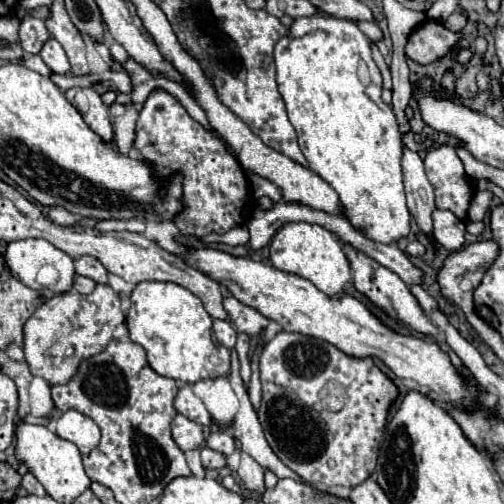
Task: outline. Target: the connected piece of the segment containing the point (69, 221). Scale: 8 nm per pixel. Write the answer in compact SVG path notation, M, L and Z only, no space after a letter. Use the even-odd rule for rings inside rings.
M51 207L51 209L49 209L49 219L51 219L55 225L75 225L75 215L69 213L69 211L63 209L63 207Z

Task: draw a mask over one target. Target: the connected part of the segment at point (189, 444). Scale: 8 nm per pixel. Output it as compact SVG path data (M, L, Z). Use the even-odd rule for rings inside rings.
M175 415L173 419L173 439L179 445L181 451L191 451L197 449L205 437L203 437L203 427L191 421L185 415Z

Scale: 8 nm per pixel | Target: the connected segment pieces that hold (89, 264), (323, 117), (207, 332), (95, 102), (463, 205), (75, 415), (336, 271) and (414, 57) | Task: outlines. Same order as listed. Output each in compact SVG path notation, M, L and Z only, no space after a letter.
M77 257L75 271L77 275L85 275L95 283L107 283L107 269L93 257Z
M297 17L289 33L275 45L277 87L285 101L289 121L297 131L301 153L309 169L325 179L339 195L345 217L353 227L361 229L369 239L379 243L393 243L409 235L411 215L405 205L403 173L401 173L401 135L391 111L381 99L381 71L375 65L369 49L369 39L351 21L337 17Z
M145 281L135 287L131 293L131 309L127 315L127 329L133 343L141 345L147 353L147 361L155 373L161 377L169 377L183 383L197 383L205 379L227 377L231 369L231 351L213 339L211 315L203 309L201 299L195 297L189 289L177 283L161 283L161 281Z
M69 89L65 95L67 95L67 99L73 103L73 105L77 105L75 103L75 95L77 93L83 93L85 97L87 97L87 101L89 101L89 105L87 105L87 111L83 113L83 119L85 119L85 123L89 125L89 129L93 129L103 141L113 141L113 129L111 129L111 119L109 119L109 113L107 113L107 107L105 107L105 103L101 101L101 97L99 97L99 93L95 91L95 89Z
M455 145L433 147L425 159L427 179L435 189L437 209L449 209L459 219L465 219L473 195L471 181L465 177L463 163L455 153Z
M65 411L57 419L55 431L61 439L75 443L83 455L93 451L99 445L99 437L101 437L99 425L91 417L79 411Z
M285 223L269 243L269 257L275 269L303 277L331 297L341 293L343 285L351 279L351 263L343 253L343 245L331 231L321 225Z
M425 19L407 41L407 57L419 65L429 65L441 61L445 55L455 55L459 65L467 65L473 59L473 51L467 47L459 47L457 43L463 39L461 31L451 31L443 23Z

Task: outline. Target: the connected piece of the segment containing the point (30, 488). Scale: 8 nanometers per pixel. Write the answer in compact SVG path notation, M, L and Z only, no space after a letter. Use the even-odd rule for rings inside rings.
M27 473L27 475L23 477L21 485L23 485L23 487L27 489L27 493L31 493L31 495L37 495L37 496L46 495L46 491L41 485L41 483L39 483L39 481L37 481L37 479L35 479L35 477L31 475L31 473Z

